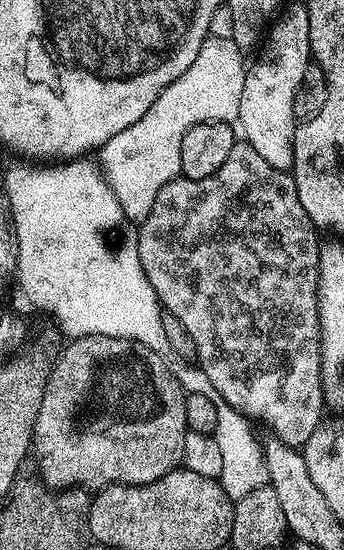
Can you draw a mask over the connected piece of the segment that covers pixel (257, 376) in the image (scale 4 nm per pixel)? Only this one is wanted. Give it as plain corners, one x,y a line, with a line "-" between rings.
245,142
235,143
232,154
228,154
224,166
216,170
216,174
208,174
208,178
193,180
187,176
179,176
177,180
169,180
156,194
156,202
152,210
148,210
148,218
137,225
138,249
140,250
140,266
144,266
144,274
158,296
158,303
165,311
171,312
188,330
194,343
194,355
199,368
208,374
212,386
220,390
220,395
242,416
259,424
267,424
273,435
289,448
301,449
302,445
312,438
312,434
323,423
324,401
322,399
322,331
320,330
320,314
318,313
318,275
320,274
319,233
316,231
309,214
300,204
296,194
294,177
289,171
273,168
252,146

